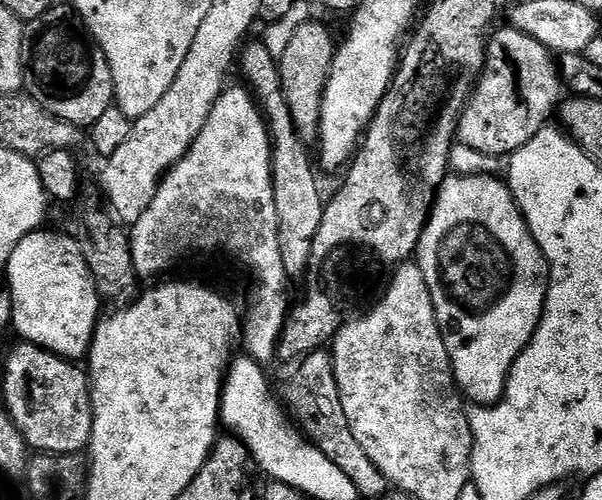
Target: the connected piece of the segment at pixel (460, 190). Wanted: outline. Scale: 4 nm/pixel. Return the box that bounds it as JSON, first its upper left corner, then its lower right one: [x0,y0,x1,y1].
[414,173,548,405]

